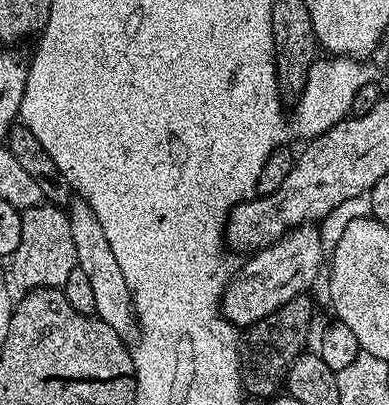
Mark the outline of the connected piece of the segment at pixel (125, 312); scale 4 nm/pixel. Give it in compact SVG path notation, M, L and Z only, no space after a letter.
M71 199L68 204L68 215L72 226L72 242L76 245L78 268L84 270L85 276L92 285L96 301L94 315L98 319L108 322L108 326L112 326L112 330L116 330L116 334L130 338L130 335L135 335L138 317L134 311L128 282L124 282L124 270L120 270L120 266L116 263L116 254L112 254L112 246L108 246L108 238L104 234L104 229L84 199Z

